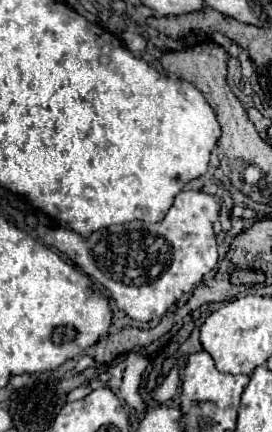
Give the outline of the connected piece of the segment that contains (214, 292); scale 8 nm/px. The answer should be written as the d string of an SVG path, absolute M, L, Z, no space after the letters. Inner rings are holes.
M214 277L214 279L208 279L202 285L198 285L192 299L186 305L192 305L192 311L194 311L204 303L216 303L216 301L226 303L236 295L238 293L232 293L230 277Z

